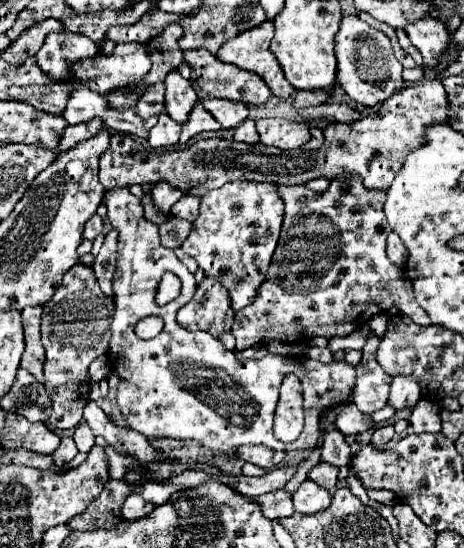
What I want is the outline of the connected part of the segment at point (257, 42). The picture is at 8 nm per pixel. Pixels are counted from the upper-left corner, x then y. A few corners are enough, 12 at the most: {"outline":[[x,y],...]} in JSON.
{"outline":[[271,21],[225,41],[217,57],[263,77],[273,95],[289,97],[269,49]]}

